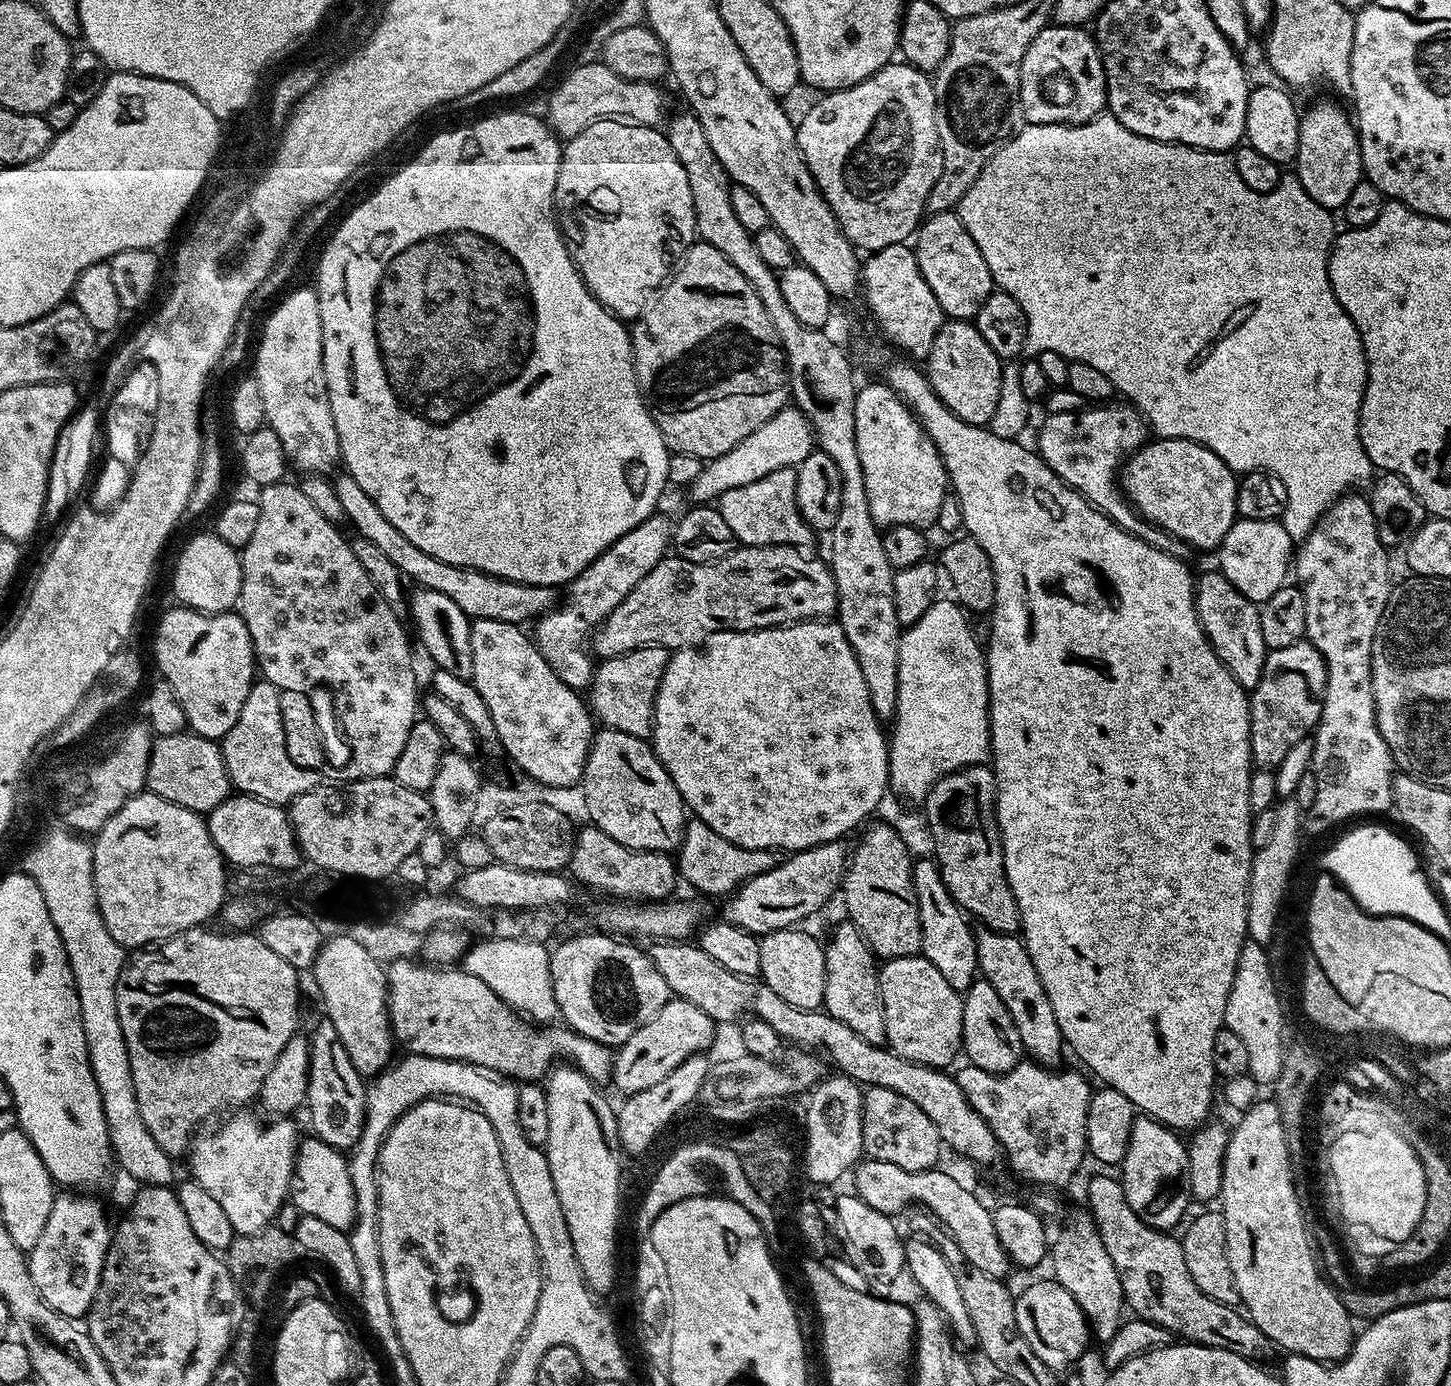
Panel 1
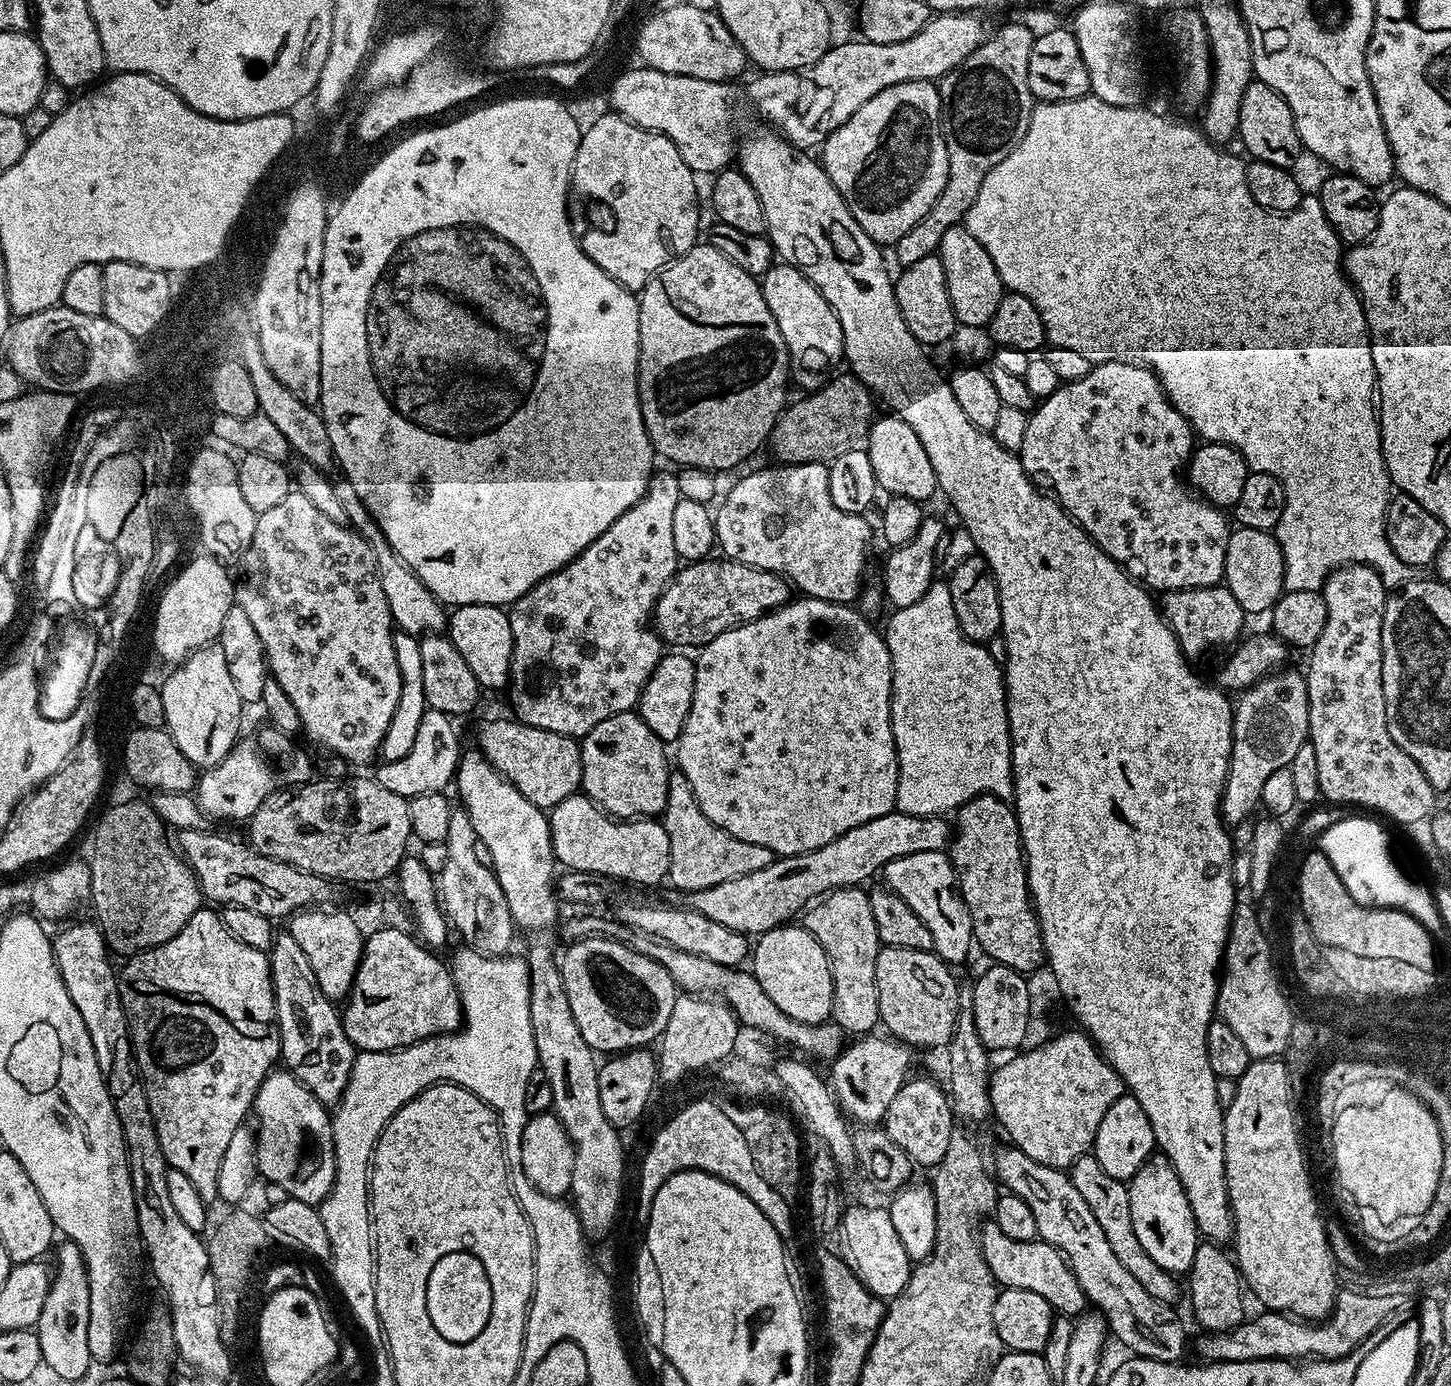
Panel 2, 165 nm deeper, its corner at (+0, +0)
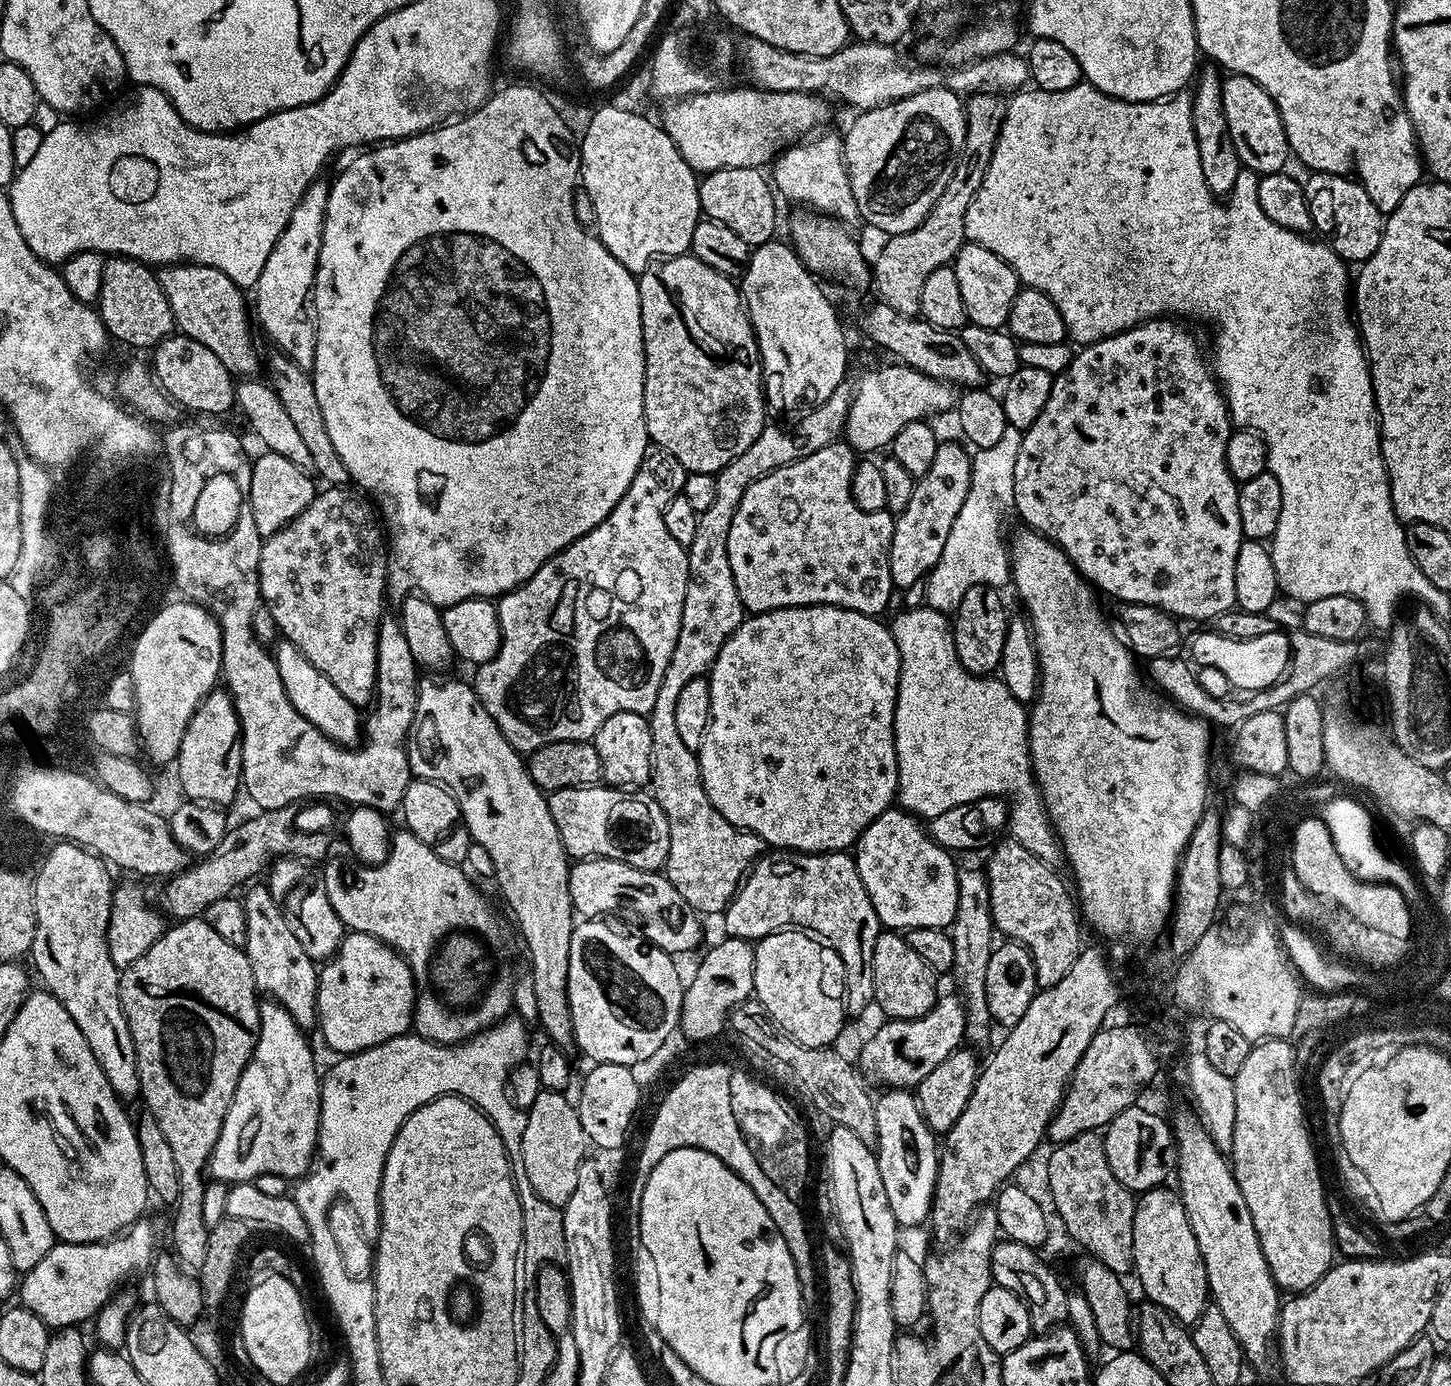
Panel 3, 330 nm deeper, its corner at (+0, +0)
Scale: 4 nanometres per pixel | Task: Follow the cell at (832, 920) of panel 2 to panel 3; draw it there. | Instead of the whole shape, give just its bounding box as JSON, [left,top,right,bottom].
[722,851,882,1013]

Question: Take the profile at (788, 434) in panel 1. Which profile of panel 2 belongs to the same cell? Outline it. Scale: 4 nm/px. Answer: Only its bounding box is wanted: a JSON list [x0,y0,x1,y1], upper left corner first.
[770,376,874,464]

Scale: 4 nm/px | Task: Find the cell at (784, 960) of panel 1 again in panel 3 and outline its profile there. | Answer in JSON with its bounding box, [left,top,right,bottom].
[754,930,846,1048]

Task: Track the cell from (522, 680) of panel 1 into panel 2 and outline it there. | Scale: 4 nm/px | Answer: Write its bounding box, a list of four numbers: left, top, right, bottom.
[446,602,514,689]

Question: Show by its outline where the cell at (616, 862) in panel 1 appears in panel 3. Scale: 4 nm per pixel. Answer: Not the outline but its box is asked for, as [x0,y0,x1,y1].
[547,786,670,872]

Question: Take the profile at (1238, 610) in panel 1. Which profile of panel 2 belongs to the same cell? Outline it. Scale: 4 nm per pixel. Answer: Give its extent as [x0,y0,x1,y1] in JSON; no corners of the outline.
[1158,583,1246,658]

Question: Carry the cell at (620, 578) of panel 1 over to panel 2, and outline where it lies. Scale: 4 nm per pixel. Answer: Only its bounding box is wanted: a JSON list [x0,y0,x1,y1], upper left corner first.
[506,470,681,738]

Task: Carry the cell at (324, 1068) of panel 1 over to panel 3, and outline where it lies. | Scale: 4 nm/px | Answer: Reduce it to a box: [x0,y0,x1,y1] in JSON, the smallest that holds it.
[242,883,318,1030]

